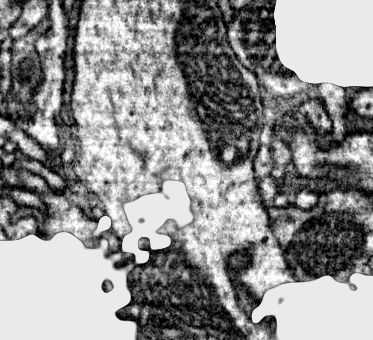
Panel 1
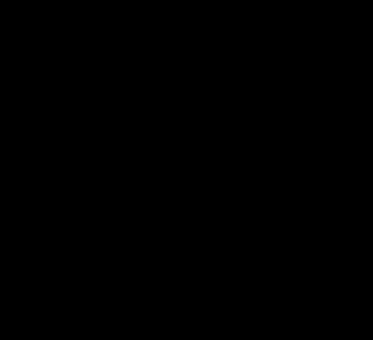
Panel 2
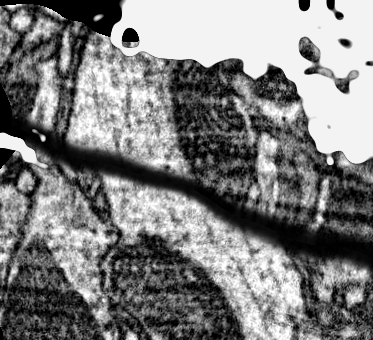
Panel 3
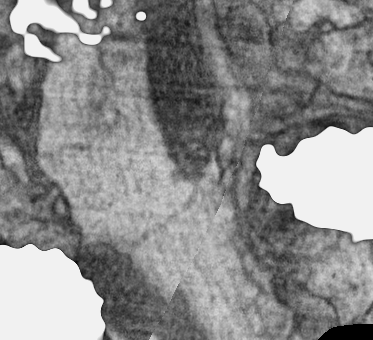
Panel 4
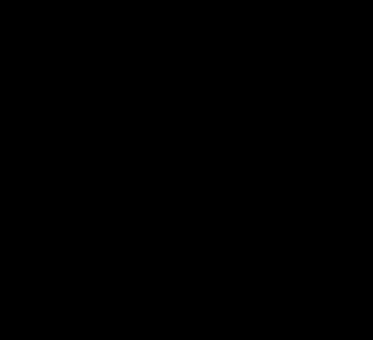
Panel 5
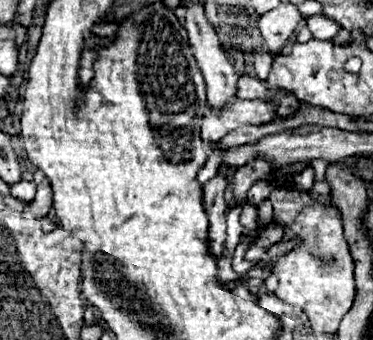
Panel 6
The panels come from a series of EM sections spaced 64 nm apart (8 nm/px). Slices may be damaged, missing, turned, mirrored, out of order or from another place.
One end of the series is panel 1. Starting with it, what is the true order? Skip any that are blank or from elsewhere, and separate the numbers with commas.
1, 3, 4, 6

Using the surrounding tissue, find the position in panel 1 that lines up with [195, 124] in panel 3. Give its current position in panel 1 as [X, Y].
[201, 87]

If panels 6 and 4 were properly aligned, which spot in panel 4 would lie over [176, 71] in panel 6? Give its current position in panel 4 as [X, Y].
[190, 86]

